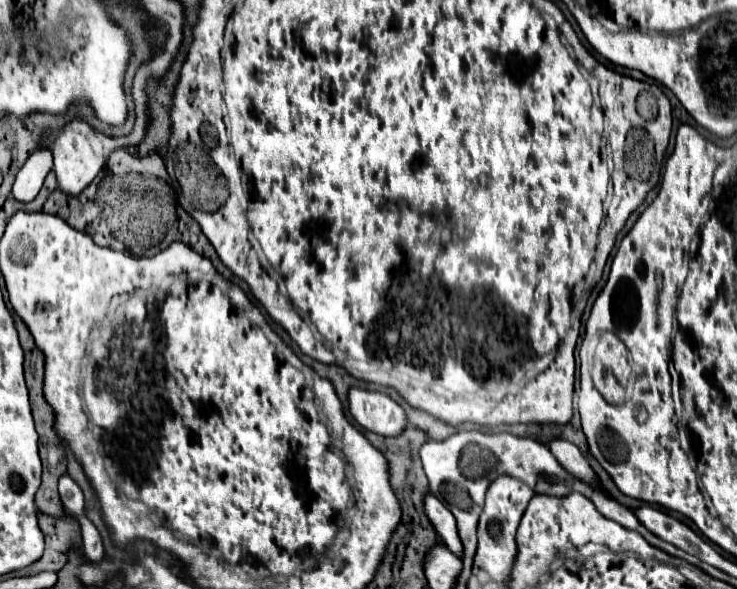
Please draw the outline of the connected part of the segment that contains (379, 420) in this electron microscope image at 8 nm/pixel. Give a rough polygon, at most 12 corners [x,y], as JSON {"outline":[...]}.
{"outline":[[352,388],[354,420],[370,432],[398,436],[404,408],[388,394]]}

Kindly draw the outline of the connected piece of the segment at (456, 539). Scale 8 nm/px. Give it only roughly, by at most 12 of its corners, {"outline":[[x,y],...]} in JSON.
{"outline":[[426,496],[426,514],[440,540],[464,556],[456,518],[436,496]]}

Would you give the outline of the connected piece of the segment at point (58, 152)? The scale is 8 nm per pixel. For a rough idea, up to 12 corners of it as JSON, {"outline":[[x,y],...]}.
{"outline":[[72,120],[52,142],[58,188],[78,196],[114,152],[146,138],[106,138]]}

